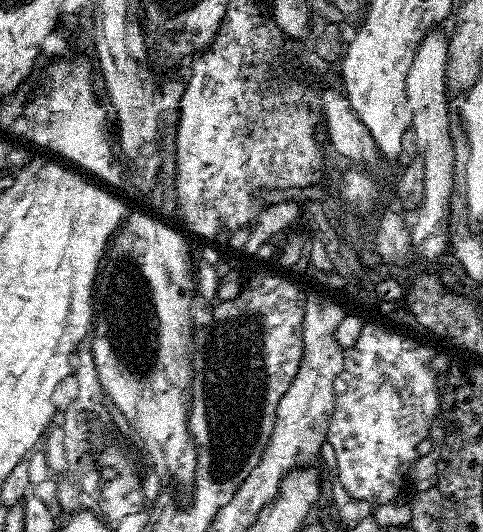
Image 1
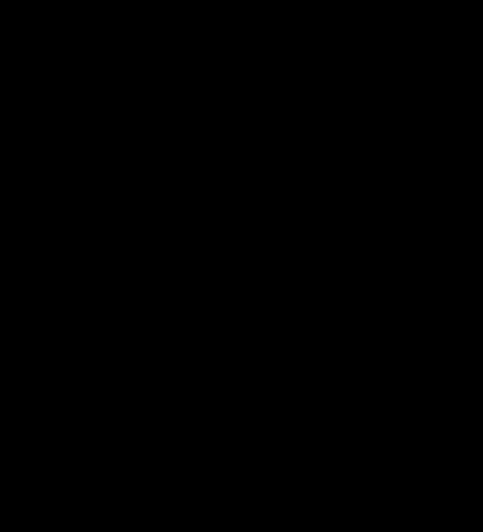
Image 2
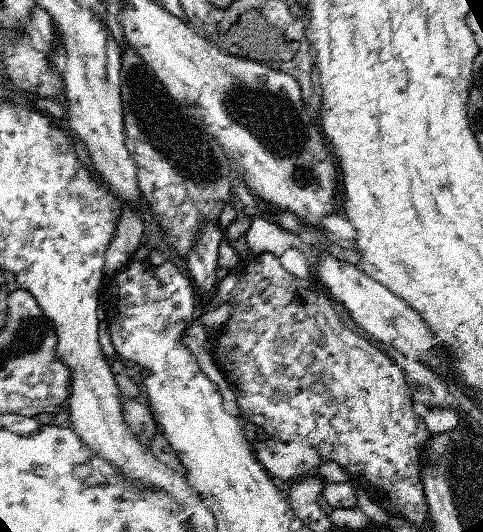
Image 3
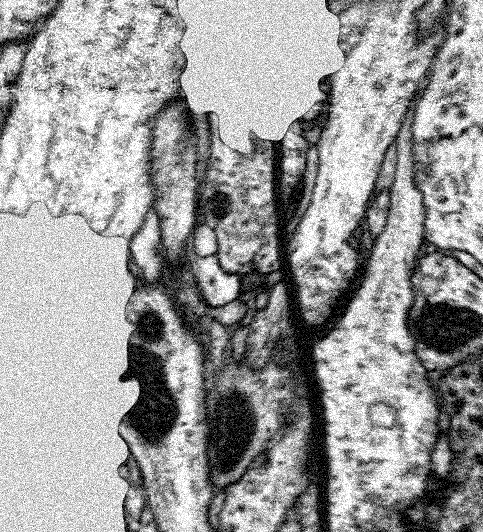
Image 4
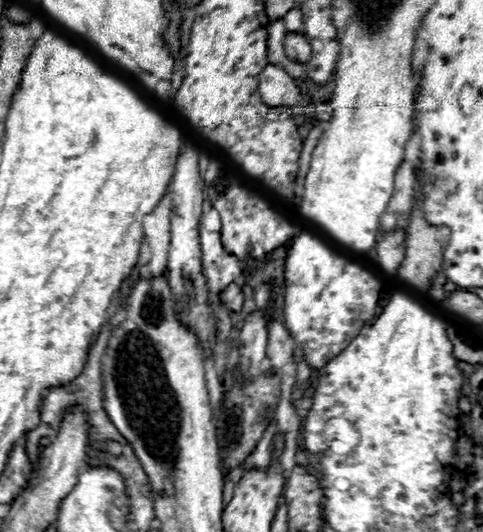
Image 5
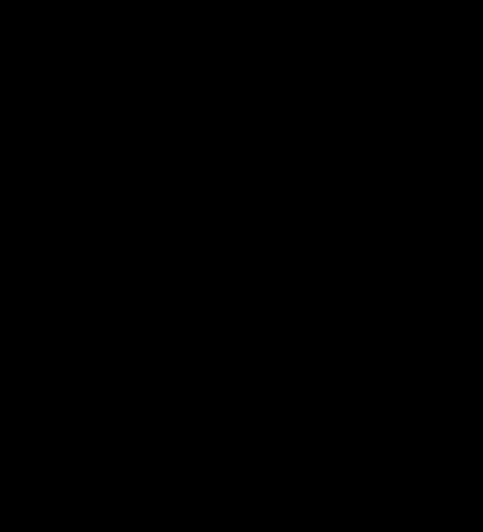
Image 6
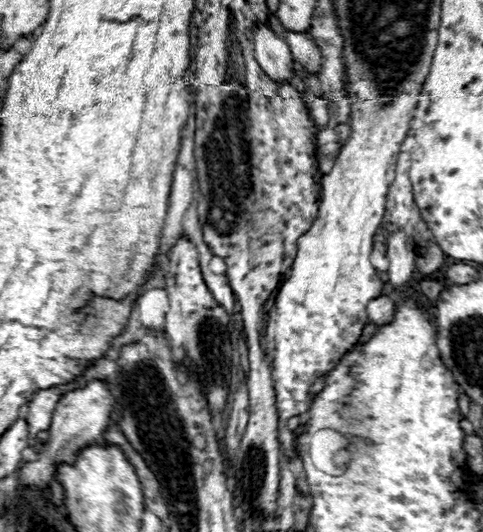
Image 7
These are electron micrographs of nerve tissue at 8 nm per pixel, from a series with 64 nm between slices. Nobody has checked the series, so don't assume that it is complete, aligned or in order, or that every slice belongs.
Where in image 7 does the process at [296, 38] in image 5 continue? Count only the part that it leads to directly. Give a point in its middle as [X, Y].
[305, 53]

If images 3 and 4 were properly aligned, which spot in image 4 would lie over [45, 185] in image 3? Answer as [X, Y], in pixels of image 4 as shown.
[333, 437]

